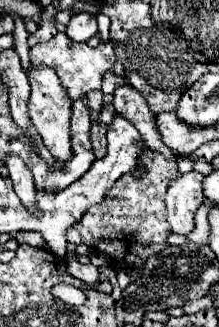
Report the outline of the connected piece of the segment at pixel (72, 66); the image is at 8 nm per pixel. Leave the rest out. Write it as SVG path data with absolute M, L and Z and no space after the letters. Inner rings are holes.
M61 32L57 36L53 36L49 42L37 44L29 50L29 56L33 60L35 66L49 66L57 72L61 84L67 88L71 100L81 98L83 94L95 90L101 86L101 78L105 72L111 70L113 62L115 62L115 54L113 54L113 42L101 42L97 48L89 48L87 44L77 44L73 40L69 40L67 36L61 38Z

